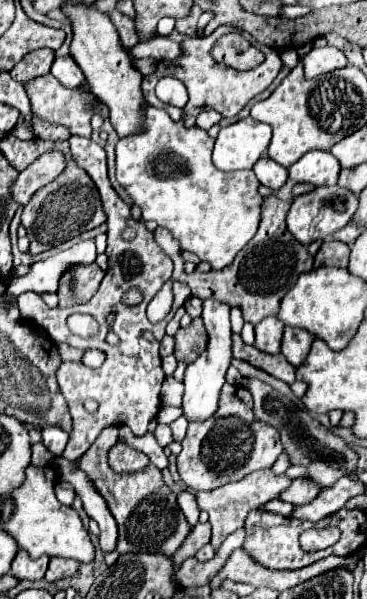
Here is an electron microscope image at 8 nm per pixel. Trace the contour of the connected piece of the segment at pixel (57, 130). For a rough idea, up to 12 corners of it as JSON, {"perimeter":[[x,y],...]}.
{"perimeter":[[33,114],[33,132],[43,140],[67,140],[69,128]]}

